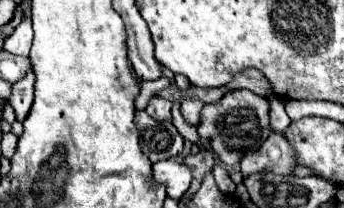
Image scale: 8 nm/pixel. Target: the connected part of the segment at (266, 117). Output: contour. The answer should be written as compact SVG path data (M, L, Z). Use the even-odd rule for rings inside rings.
M236 89L228 91L220 101L206 105L200 113L200 123L198 123L198 133L202 141L206 141L216 155L220 157L222 163L234 167L240 163L248 151L256 151L264 139L270 135L270 101L262 95L256 95L248 89Z

